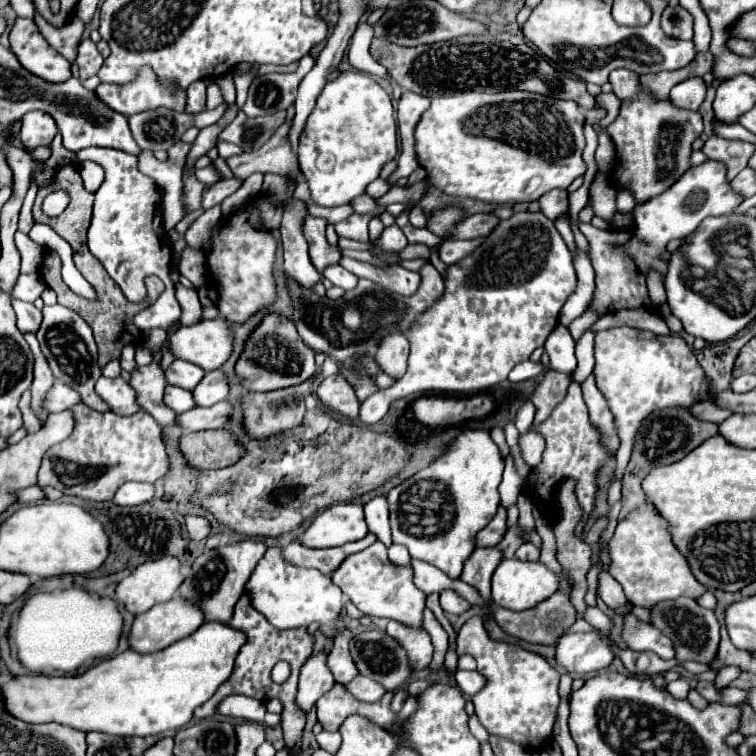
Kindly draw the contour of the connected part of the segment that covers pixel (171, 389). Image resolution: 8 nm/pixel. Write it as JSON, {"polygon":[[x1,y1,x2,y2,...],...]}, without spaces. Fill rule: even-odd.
{"polygon":[[168,386,164,392,164,404,168,408,172,408,176,414,186,412,190,408,194,408,194,400,192,400,192,392,190,390,182,390,176,386]]}

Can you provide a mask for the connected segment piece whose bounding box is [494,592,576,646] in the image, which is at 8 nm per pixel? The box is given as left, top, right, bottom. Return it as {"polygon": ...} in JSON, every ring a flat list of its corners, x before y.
{"polygon":[[556,592,554,596,550,596,548,600,540,602,536,608,530,610,522,610,522,612,512,612,506,608,496,608,494,610,494,620,496,624,508,634,514,636,518,640,526,640,526,642,536,642,536,644,550,644,554,646,560,638,560,634,574,624,576,620,576,610,572,608,572,604,568,602,566,592]]}

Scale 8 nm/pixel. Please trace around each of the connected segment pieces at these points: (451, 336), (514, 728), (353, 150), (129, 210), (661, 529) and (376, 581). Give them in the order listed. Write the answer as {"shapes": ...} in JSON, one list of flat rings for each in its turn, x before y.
{"shapes":[[[520,210,486,236,486,240,466,258,446,268,444,296,416,318,416,324,408,330,410,358,406,374,390,388,380,390,360,404,360,422,366,426,376,424,388,410,394,398,402,398,422,390,478,394,505,381,510,370,530,358,536,348,544,346,548,334,558,326,558,314,570,294,576,290,576,270,572,254,564,248,564,240,554,222,542,212]],[[480,614,472,616,456,636,456,652,470,654,478,662,478,672,486,676,488,684,480,690,472,702,480,724,492,736,512,740,528,750,544,748,552,736,556,712,558,712,558,684,560,672,550,666,542,656,532,654,516,644,494,642,482,624]],[[340,72,318,96,298,146,300,168,314,204,350,204,356,196,366,192,366,186,380,176,384,164,394,160,396,154,396,122,390,96,364,72]],[[84,148,76,152,78,160,94,160,106,172,102,186,96,192,92,224,88,230,88,248,102,262,110,278,122,288,128,300,138,302,144,298,144,276,156,274,166,290,160,294,160,312,140,312,140,330,152,328,172,328,180,320,180,304,174,296,174,282,170,280,172,262,172,242,162,226,162,192,158,184,138,172,138,158,114,150,114,148]],[[646,504,646,510,632,512,628,518,618,522,616,532,610,540,610,576,614,576,626,598,636,606,650,608,662,600,676,600,680,596,698,598,706,592,690,572,686,558,674,548,672,538,666,530,666,522,656,514,652,504]],[[374,542,366,550,348,556,340,568,332,574,332,580,340,590,354,602,358,610,376,618,390,618,414,630,422,628,422,612,426,594,414,584,412,566,396,566,388,560,388,548,380,542]]]}

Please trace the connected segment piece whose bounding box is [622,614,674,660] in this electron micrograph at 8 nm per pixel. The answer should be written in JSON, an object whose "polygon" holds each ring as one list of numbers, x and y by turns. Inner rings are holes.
{"polygon":[[634,614,624,616,624,628,622,628,622,640,630,650,650,650,656,652,662,660,674,658,672,640,668,640,662,632,652,628,652,624,638,620]]}

